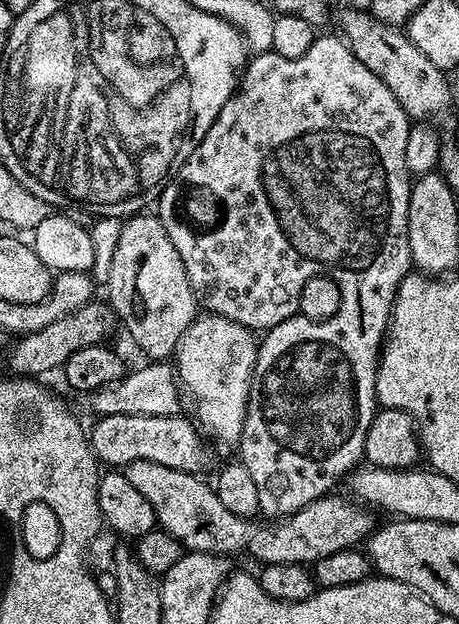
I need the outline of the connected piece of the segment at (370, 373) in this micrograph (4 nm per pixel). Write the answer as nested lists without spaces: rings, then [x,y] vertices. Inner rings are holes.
[[[320,34],[309,45],[301,57],[281,57],[276,51],[260,51],[252,54],[247,66],[241,72],[235,92],[225,101],[217,121],[209,125],[209,133],[195,146],[193,153],[181,165],[178,173],[167,182],[167,187],[157,200],[157,214],[173,241],[173,249],[181,253],[185,273],[189,273],[191,288],[195,290],[198,304],[210,314],[225,316],[237,321],[243,327],[254,331],[272,329],[267,336],[262,336],[258,344],[259,352],[255,362],[255,377],[251,381],[251,396],[247,402],[247,416],[243,432],[237,444],[238,462],[249,469],[249,477],[260,485],[271,483],[271,511],[275,517],[286,517],[300,511],[305,505],[324,498],[339,479],[346,480],[351,472],[364,462],[365,433],[377,410],[375,398],[375,369],[379,365],[379,352],[391,324],[391,305],[403,278],[412,270],[411,250],[407,218],[409,217],[409,193],[413,176],[405,165],[405,144],[409,142],[409,133],[413,123],[397,97],[393,97],[389,85],[372,73],[367,66],[361,65],[351,48],[338,34]],[[328,276],[341,289],[341,309],[333,317],[318,323],[309,321],[298,314],[301,290],[311,277]]]

